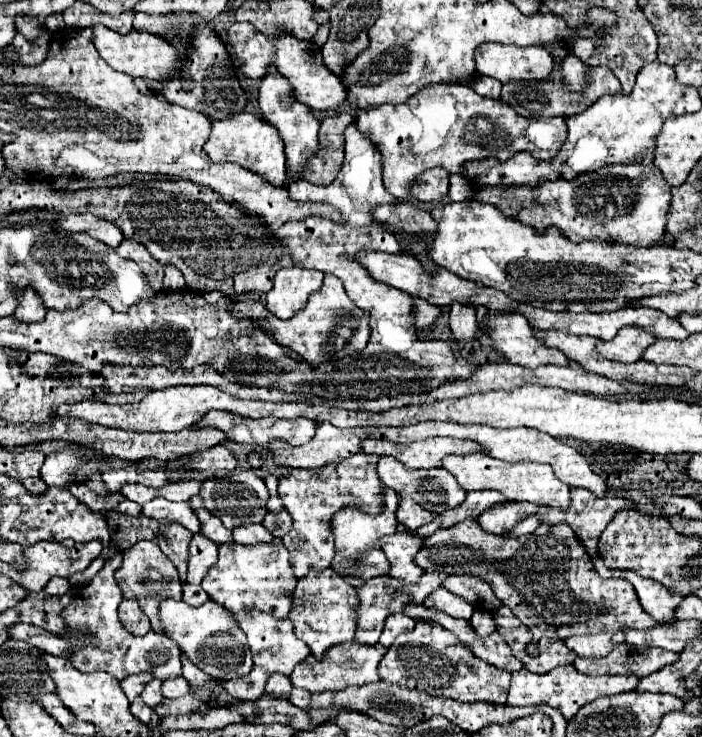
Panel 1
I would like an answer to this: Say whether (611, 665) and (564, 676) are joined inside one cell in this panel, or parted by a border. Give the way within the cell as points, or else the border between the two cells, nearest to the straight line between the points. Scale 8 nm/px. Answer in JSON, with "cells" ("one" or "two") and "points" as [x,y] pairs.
{"cells":"two","points":[[573,664],[577,671],[580,671],[585,675],[590,675],[591,677],[605,675],[634,675],[635,677],[640,678]]}

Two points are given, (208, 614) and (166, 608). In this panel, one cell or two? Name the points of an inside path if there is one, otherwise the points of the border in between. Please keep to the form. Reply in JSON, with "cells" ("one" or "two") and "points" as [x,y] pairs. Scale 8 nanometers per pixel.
{"cells":"one","points":[[187,614]]}

